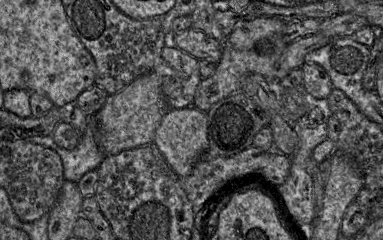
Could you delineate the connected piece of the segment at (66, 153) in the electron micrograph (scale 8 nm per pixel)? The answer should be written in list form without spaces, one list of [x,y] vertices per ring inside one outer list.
[[[88,117],[86,131],[79,139],[77,147],[72,150],[57,146],[52,136],[33,136],[26,140],[55,151],[62,161],[64,180],[74,183],[78,183],[87,172],[96,170],[105,158],[97,141],[95,117]]]

